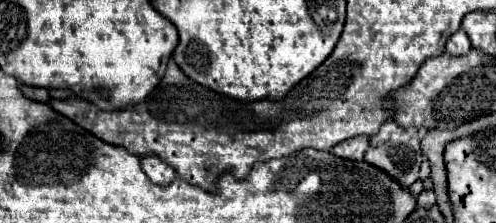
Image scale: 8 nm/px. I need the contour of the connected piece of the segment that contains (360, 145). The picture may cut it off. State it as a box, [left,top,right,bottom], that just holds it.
[331,135,369,161]

